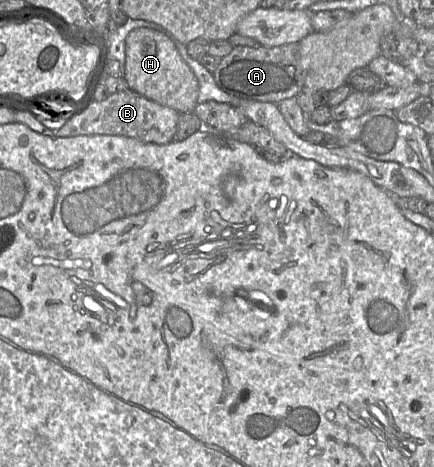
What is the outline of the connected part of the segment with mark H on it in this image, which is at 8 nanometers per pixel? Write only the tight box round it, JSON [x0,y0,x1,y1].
[122,27,199,113]

